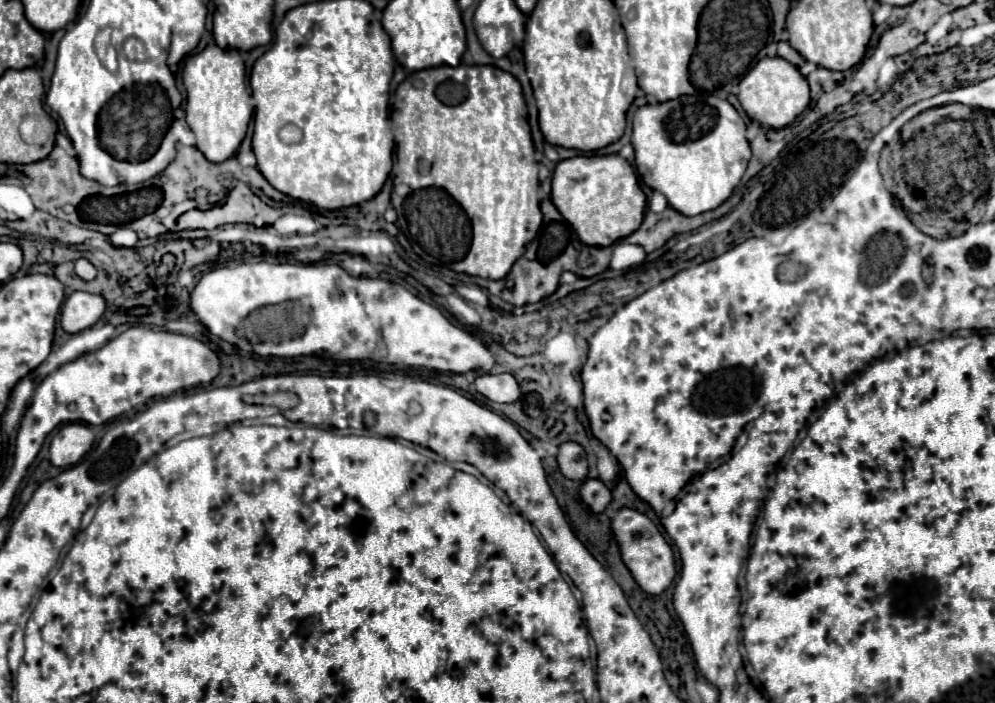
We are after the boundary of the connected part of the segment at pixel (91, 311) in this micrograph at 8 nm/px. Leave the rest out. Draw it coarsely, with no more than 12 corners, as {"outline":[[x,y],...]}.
{"outline":[[76,291],[62,307],[60,325],[78,333],[96,325],[106,299]]}

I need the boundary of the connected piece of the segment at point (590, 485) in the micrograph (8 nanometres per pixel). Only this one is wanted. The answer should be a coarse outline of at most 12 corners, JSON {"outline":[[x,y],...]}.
{"outline":[[586,479],[580,495],[594,513],[612,501],[600,479]]}

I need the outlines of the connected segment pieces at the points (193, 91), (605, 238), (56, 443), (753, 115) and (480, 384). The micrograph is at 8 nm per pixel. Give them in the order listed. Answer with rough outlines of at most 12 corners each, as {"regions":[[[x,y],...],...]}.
{"regions":[[[240,51],[186,59],[186,121],[226,161],[254,111]],[[624,157],[556,165],[552,203],[582,243],[640,227],[646,195]],[[66,423],[50,443],[54,467],[76,465],[92,447],[88,425]],[[764,57],[740,81],[750,119],[782,129],[810,103],[798,67]],[[508,373],[482,375],[474,387],[494,403],[514,403],[522,395]]]}

